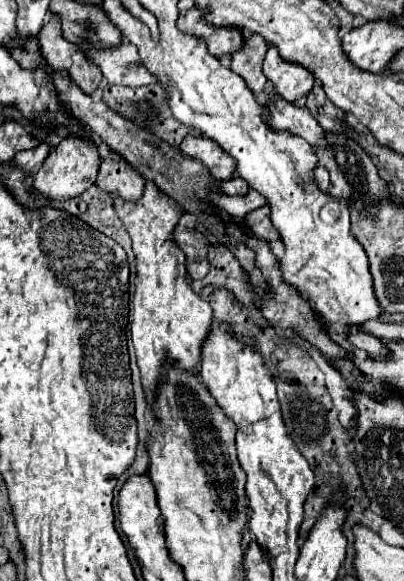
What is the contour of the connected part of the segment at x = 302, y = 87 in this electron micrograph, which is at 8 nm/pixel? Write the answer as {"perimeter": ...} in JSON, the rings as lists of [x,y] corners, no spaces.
{"perimeter":[[[269,45],[265,53],[263,73],[285,101],[293,101],[299,95],[307,95],[313,87],[313,75],[307,69],[301,69],[301,65],[289,65],[287,61],[283,61],[275,45]]]}

